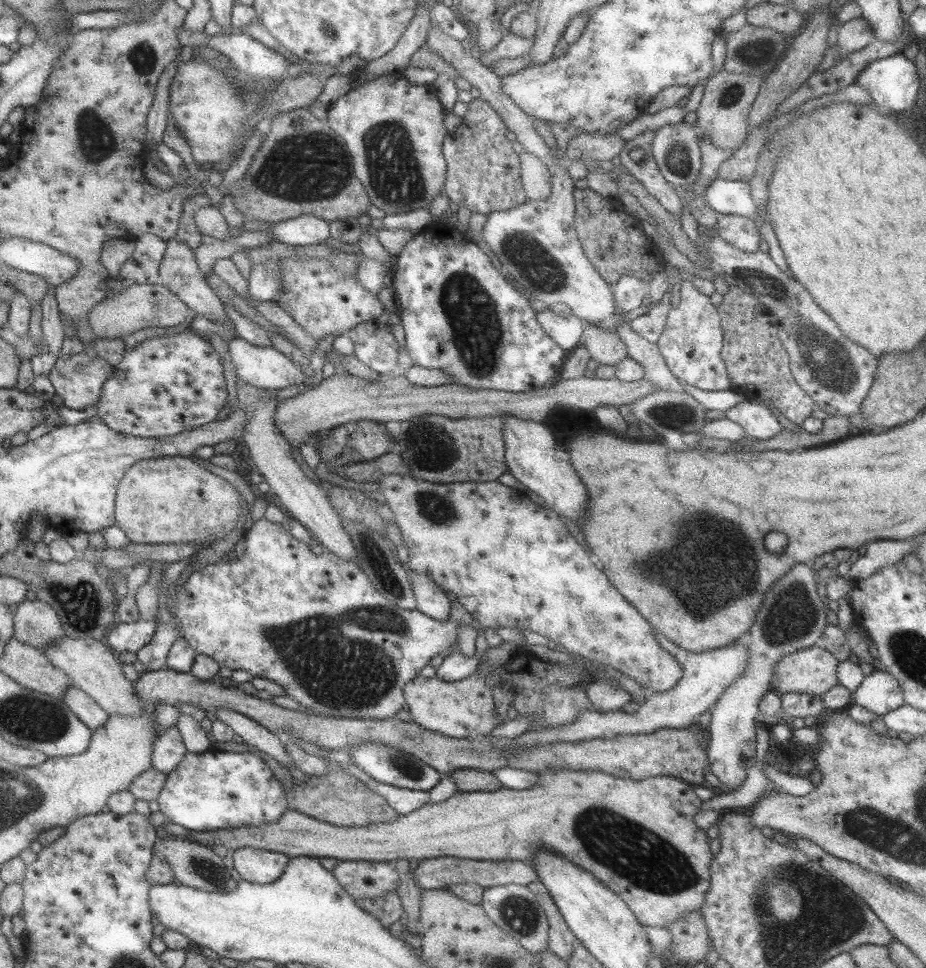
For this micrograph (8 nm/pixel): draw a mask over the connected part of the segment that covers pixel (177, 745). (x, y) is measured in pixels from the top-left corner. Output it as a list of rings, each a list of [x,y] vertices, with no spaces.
[[[175,725],[156,735],[154,740],[151,765],[155,771],[166,775],[171,772],[187,753]]]

